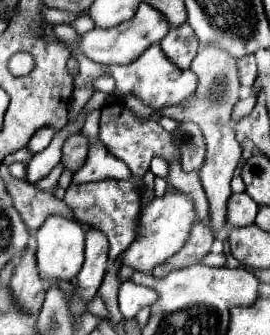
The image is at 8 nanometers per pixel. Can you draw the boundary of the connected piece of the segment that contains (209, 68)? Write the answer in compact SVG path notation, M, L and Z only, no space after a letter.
M203 47L197 53L197 57L193 59L191 71L199 79L193 99L189 99L189 103L181 103L181 107L169 107L169 109L163 107L159 113L175 119L179 123L193 121L203 129L203 135L207 141L207 155L205 155L205 163L199 171L199 177L201 177L203 189L209 199L211 225L213 225L213 229L217 229L225 221L225 207L227 207L227 199L231 195L229 183L231 183L233 171L241 159L241 147L239 147L239 143L235 139L235 131L231 127L231 111L239 99L239 77L237 77L235 61L229 59L229 55L225 55L225 51L221 51L217 47Z

